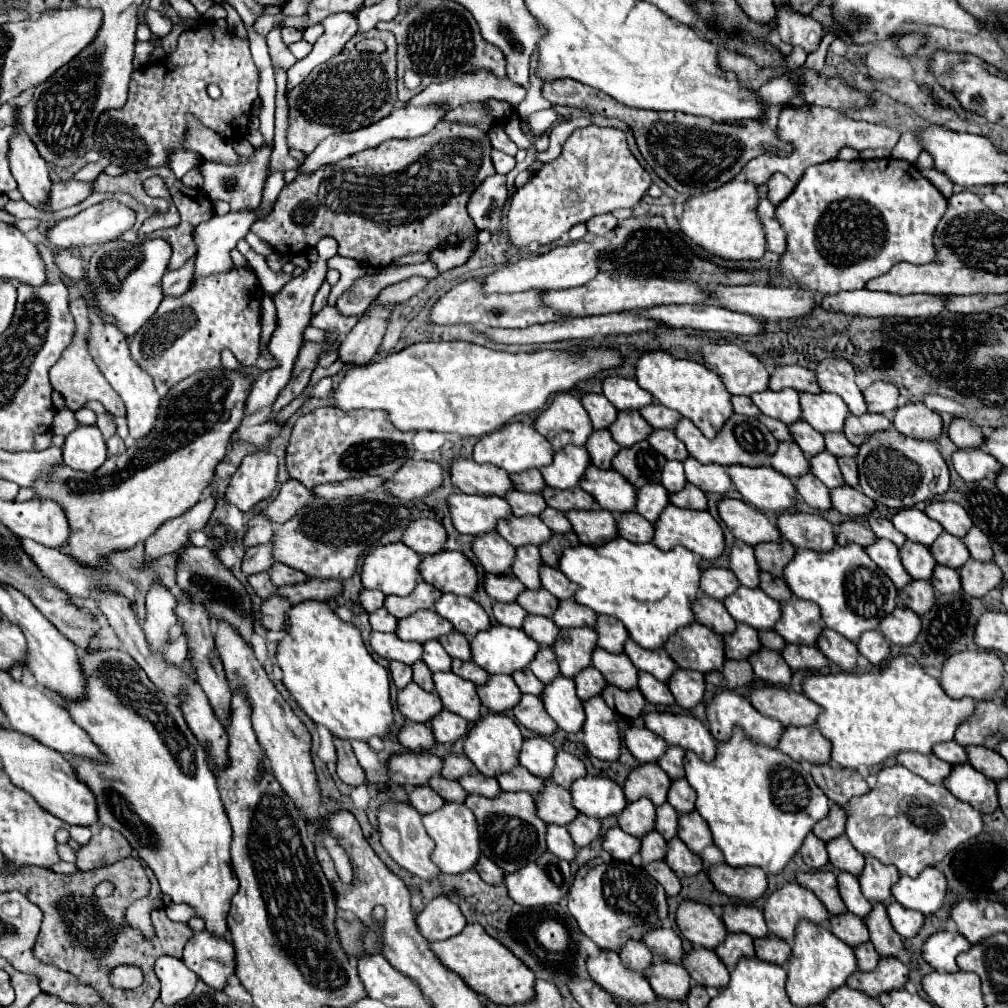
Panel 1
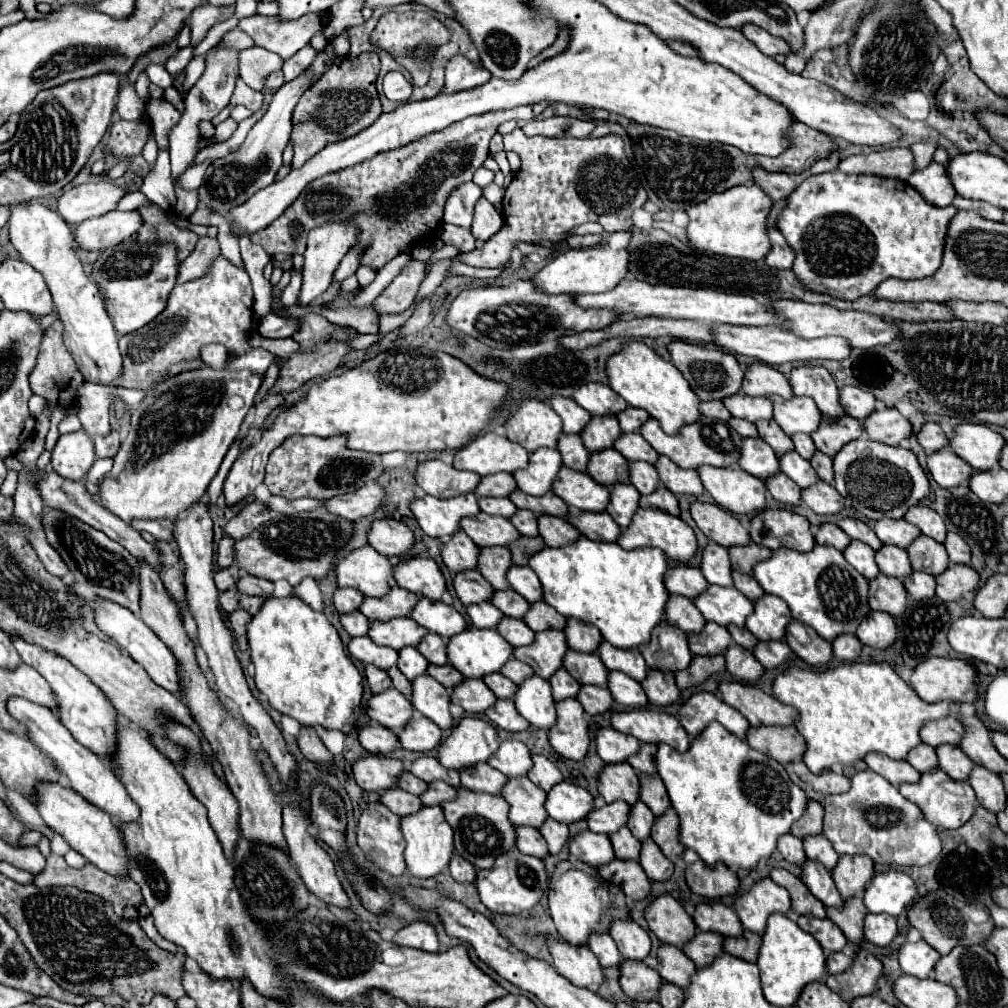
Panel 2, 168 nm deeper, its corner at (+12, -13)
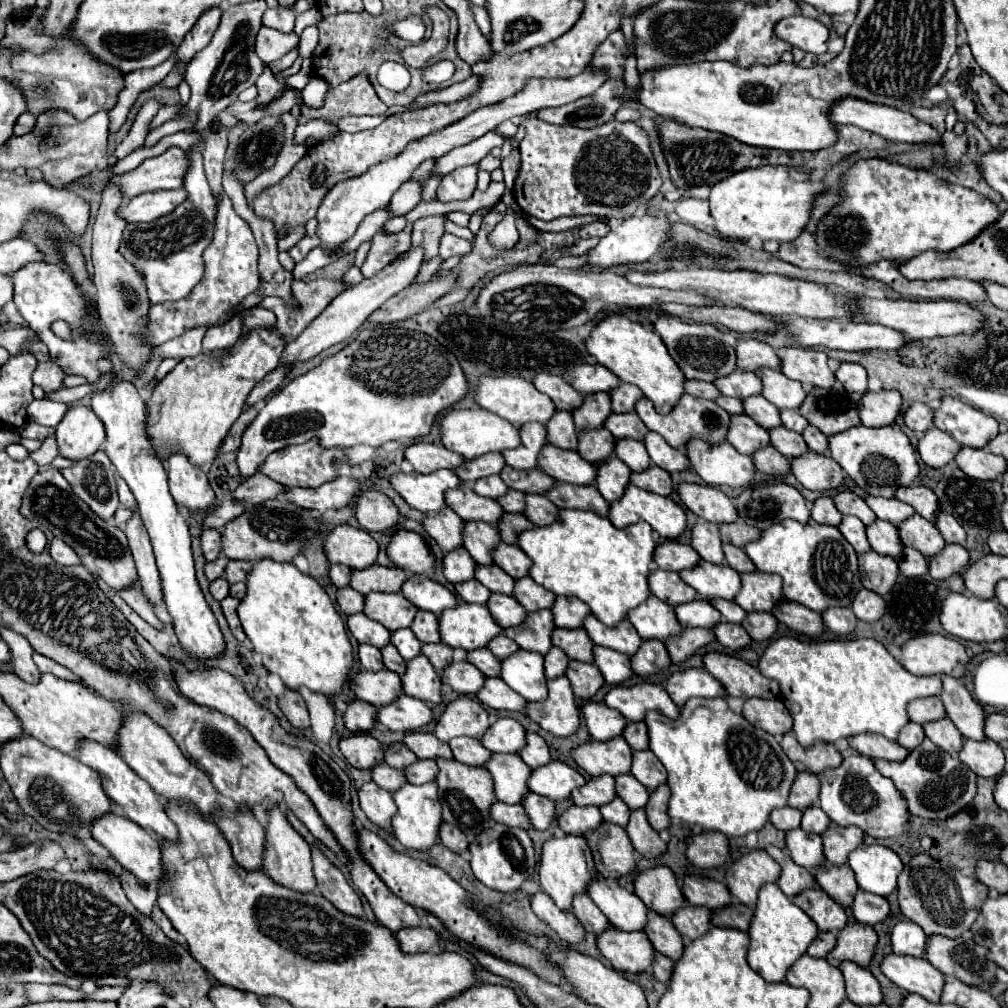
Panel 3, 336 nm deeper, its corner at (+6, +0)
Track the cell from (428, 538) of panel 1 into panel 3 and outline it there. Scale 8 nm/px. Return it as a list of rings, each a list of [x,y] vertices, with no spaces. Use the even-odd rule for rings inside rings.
[[[363,490],[357,500],[355,518],[367,532],[387,532],[399,528],[401,514],[387,494],[377,490]]]

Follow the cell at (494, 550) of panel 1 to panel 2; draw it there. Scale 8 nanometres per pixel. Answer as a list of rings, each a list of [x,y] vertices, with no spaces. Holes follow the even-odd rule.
[[[457,531],[441,545],[441,559],[453,573],[459,573],[463,569],[475,569],[477,555],[477,545],[463,531]]]

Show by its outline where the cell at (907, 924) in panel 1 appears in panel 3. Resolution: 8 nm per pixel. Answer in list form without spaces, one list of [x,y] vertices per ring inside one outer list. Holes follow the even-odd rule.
[[[859,890],[855,896],[855,902],[853,902],[853,914],[855,914],[857,922],[875,926],[875,924],[883,922],[885,918],[889,918],[891,908],[889,908],[887,898]]]

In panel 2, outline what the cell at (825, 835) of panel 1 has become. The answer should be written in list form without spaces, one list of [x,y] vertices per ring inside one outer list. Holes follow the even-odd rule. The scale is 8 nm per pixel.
[[[809,801],[809,805],[805,807],[805,813],[801,815],[801,821],[793,823],[791,833],[803,839],[807,835],[819,835],[821,829],[823,829],[823,807],[817,801]]]

